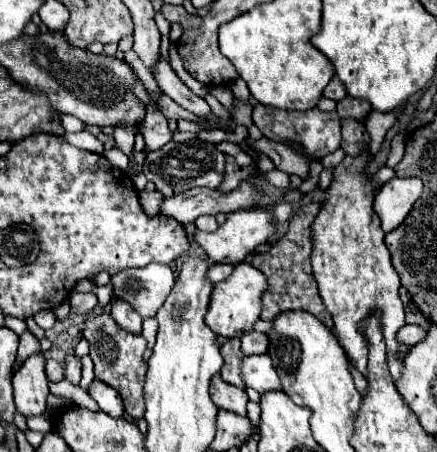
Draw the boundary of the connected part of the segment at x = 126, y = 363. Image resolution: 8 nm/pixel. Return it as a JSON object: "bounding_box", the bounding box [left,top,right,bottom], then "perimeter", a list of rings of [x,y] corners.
{"bounding_box":[82,311,146,417],"perimeter":[[[102,311],[98,315],[90,315],[84,321],[82,337],[90,343],[90,357],[96,367],[96,379],[102,379],[110,387],[114,387],[122,399],[124,409],[134,417],[144,417],[144,375],[146,375],[146,363],[144,363],[144,351],[146,351],[146,339],[142,335],[130,335],[130,331],[124,331],[110,315],[110,311]]]}

